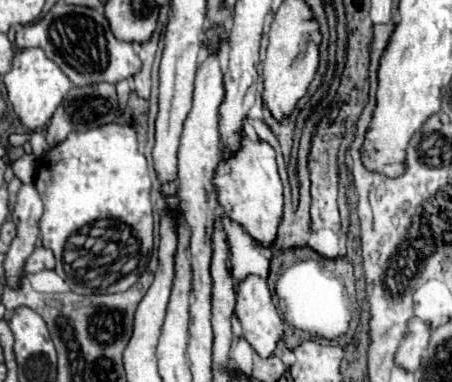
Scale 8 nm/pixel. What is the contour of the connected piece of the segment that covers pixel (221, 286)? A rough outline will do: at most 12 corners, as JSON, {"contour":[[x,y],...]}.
{"contour":[[221,224],[213,234],[213,362],[227,366],[233,276]]}

